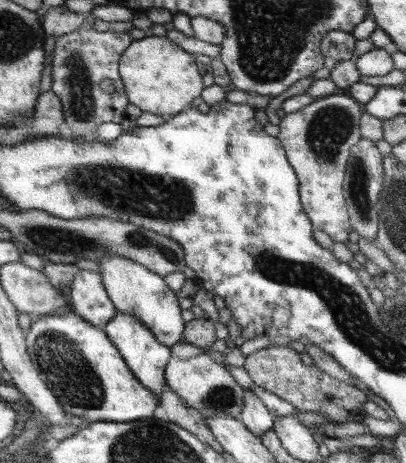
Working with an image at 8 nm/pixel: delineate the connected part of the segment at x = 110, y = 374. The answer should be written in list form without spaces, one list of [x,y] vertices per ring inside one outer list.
[[[73,311],[62,315],[44,315],[25,330],[24,341],[30,353],[30,360],[34,362],[40,378],[46,385],[50,385],[50,389],[58,397],[58,403],[67,414],[77,415],[84,421],[88,419],[88,421],[124,423],[157,416],[159,397],[134,376],[134,372],[109,334],[102,328],[90,324],[85,318],[78,317],[78,314],[74,314]]]

